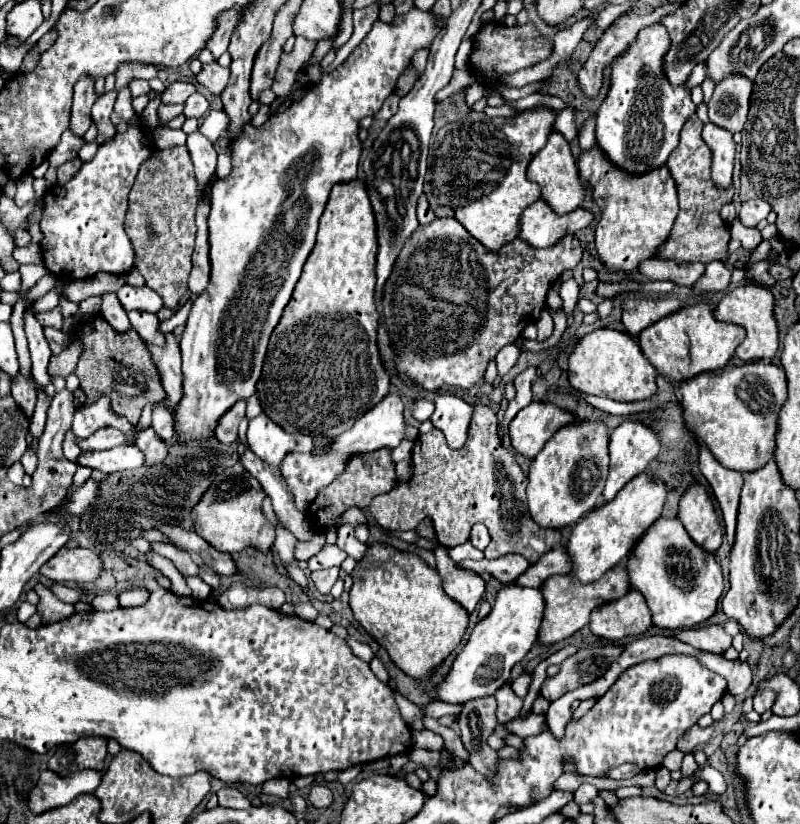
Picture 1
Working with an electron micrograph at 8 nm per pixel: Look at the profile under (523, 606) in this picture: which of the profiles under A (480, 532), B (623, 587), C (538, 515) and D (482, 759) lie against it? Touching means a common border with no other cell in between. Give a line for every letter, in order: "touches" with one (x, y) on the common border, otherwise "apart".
A: apart
B: touches (542, 614)
C: apart
D: touches (477, 698)

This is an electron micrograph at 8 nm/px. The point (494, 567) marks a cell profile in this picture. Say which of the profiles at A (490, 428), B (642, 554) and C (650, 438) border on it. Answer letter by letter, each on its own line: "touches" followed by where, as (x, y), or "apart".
A: touches (509, 553)
B: apart
C: apart

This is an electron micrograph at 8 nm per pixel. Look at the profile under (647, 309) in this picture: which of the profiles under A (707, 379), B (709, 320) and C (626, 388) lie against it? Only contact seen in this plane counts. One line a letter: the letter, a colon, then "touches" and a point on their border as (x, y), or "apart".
A: apart
B: touches (659, 319)
C: touches (630, 334)

